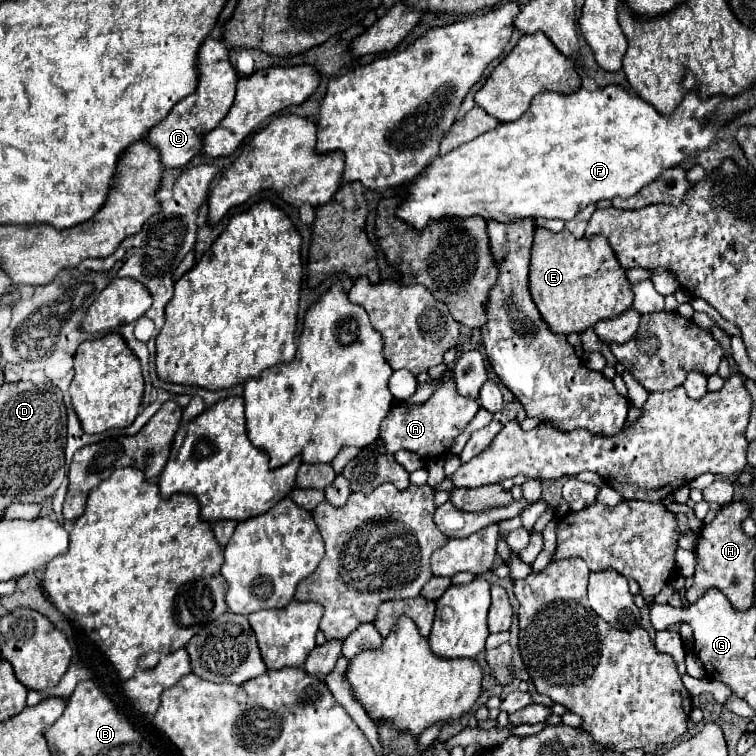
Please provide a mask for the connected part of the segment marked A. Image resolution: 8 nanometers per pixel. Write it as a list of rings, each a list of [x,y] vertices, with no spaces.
[[[447,370],[443,378],[433,380],[437,382],[433,396],[423,404],[409,404],[409,402],[397,402],[391,406],[389,414],[381,422],[381,438],[387,446],[389,454],[395,454],[397,450],[409,450],[419,454],[423,460],[439,458],[443,452],[449,452],[455,438],[465,432],[467,424],[473,420],[473,416],[479,410],[477,400],[465,398],[457,394],[457,388],[453,384],[453,372]]]

